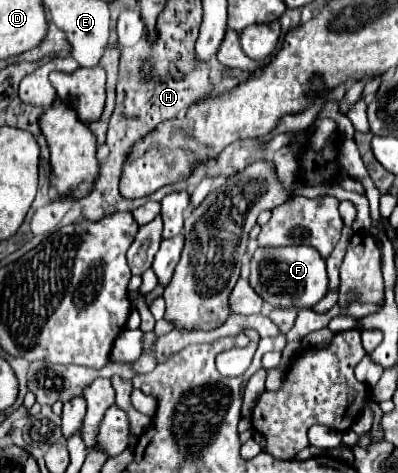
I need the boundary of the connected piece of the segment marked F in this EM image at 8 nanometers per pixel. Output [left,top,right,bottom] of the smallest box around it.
[250,246,328,308]

